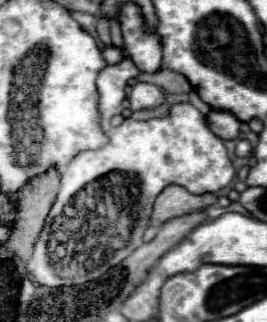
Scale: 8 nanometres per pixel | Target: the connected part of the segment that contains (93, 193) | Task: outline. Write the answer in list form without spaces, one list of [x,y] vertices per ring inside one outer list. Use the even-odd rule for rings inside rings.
[[[123,58],[115,66],[107,66],[101,70],[97,78],[97,88],[101,94],[99,112],[101,112],[101,126],[109,136],[109,144],[101,150],[87,150],[79,154],[61,174],[59,192],[55,204],[47,216],[45,228],[35,244],[35,252],[29,260],[29,278],[41,286],[79,286],[91,280],[101,278],[109,268],[117,266],[123,258],[127,258],[139,244],[143,244],[143,232],[149,226],[149,216],[157,194],[169,186],[177,184],[191,194],[207,194],[219,192],[221,188],[229,186],[235,178],[235,170],[227,156],[227,148],[223,140],[219,140],[207,126],[205,116],[193,108],[189,102],[179,102],[169,108],[169,114],[163,118],[151,120],[133,120],[127,118],[121,126],[111,126],[111,118],[121,114],[123,110],[123,86],[127,78],[133,78],[135,66],[129,58]]]

